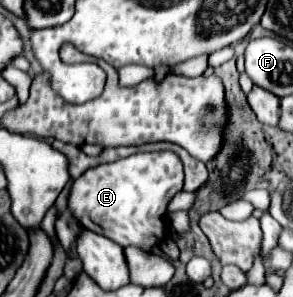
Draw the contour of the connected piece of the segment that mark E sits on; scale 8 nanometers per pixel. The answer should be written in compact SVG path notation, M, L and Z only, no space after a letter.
M141 152L83 172L69 190L67 206L83 226L115 240L119 246L151 250L165 240L167 206L183 190L183 178L183 164L175 152Z

